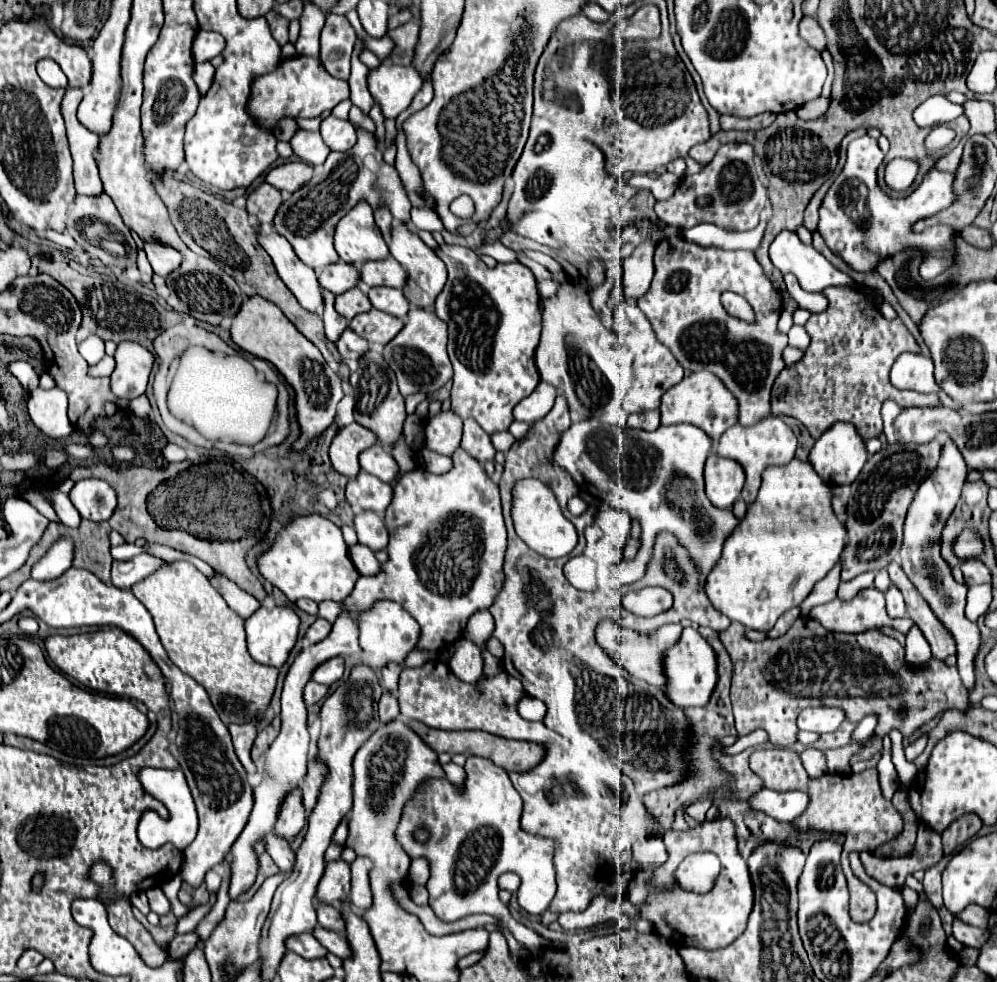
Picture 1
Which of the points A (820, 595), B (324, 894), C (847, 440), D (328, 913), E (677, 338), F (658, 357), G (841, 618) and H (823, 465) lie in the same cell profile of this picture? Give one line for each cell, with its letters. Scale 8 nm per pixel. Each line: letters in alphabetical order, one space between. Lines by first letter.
A
B
C H
D
E
F
G

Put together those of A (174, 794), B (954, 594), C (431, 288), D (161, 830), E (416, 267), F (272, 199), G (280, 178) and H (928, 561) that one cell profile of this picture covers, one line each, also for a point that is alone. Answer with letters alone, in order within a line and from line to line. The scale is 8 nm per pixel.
A D
B H
C E
F
G

